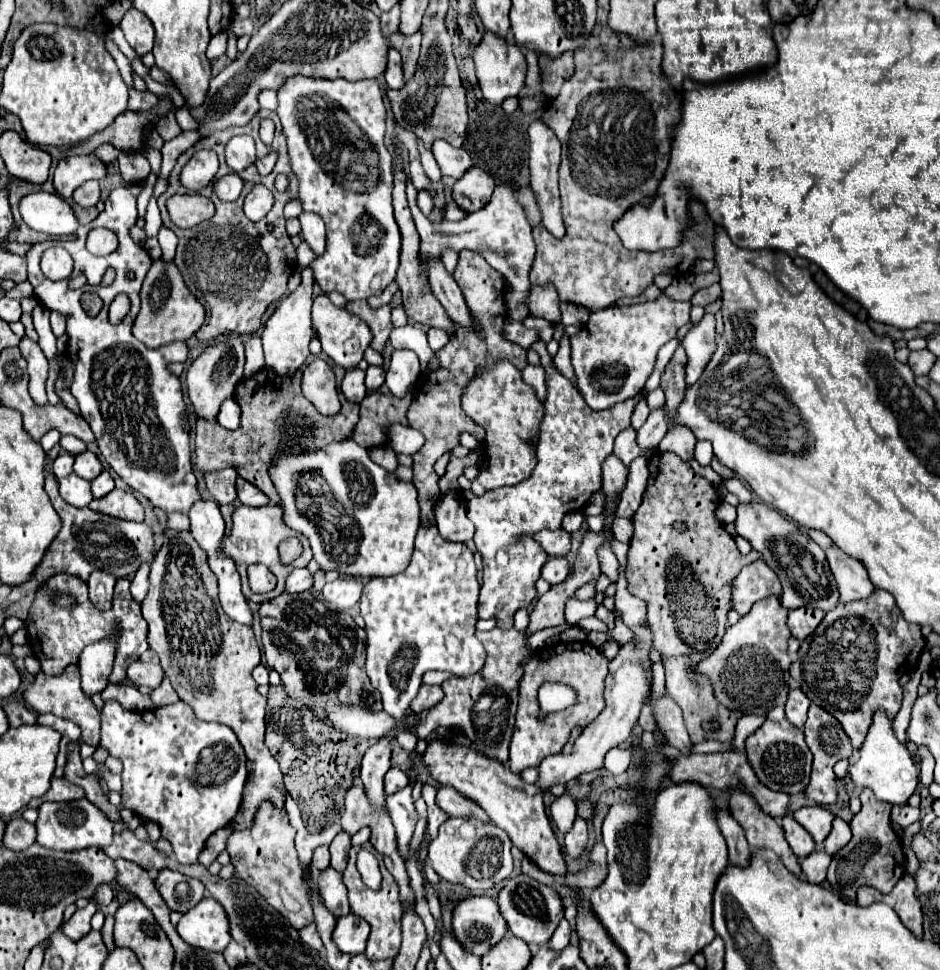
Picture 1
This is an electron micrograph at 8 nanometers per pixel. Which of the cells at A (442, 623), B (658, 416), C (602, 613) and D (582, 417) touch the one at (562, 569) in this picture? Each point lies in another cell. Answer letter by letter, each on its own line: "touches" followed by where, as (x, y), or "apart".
A: apart
B: apart
C: apart
D: touches (542, 566)

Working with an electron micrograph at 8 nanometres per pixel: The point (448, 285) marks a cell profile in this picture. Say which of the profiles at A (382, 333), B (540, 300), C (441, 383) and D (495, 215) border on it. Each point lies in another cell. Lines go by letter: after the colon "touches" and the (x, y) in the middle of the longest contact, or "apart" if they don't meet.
A: apart
B: apart
C: touches (464, 303)
D: touches (432, 260)

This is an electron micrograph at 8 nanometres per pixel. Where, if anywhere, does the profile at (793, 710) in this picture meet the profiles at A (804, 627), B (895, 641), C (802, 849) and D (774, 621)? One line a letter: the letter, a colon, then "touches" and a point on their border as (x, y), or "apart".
A: apart
B: touches (804, 693)
C: apart
D: touches (787, 695)

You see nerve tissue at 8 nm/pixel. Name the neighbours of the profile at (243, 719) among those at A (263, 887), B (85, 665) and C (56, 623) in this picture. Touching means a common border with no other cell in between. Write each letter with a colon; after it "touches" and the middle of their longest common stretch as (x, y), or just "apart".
A: touches (256, 810)
B: apart
C: touches (145, 620)

